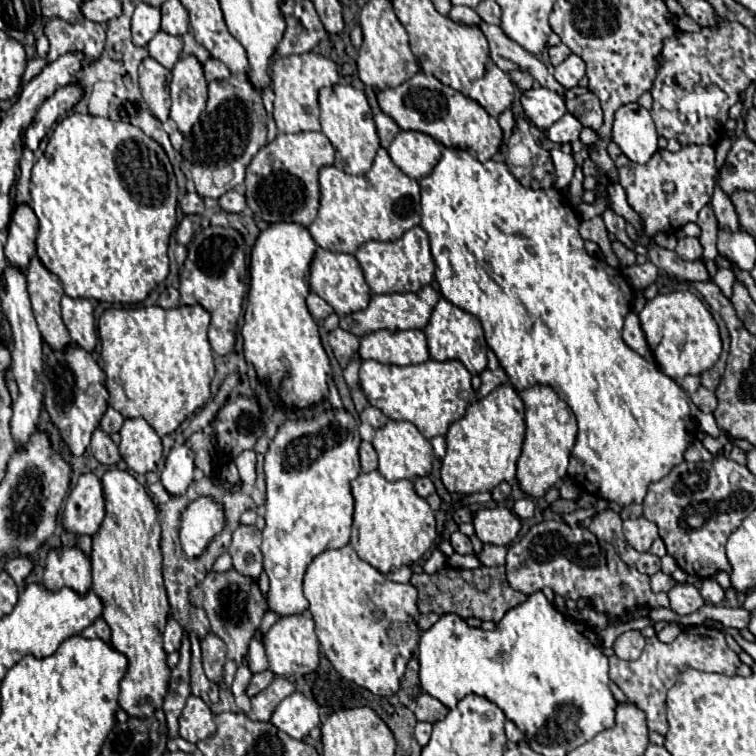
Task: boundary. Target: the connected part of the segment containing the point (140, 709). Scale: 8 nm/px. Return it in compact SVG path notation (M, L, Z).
M111 468L103 476L103 490L107 502L107 516L101 530L93 536L93 552L91 552L91 566L93 566L93 592L103 600L103 618L111 626L111 644L119 652L129 658L129 668L125 678L121 680L121 694L119 704L121 708L135 718L151 716L157 708L161 708L163 698L167 694L169 684L169 666L167 654L163 650L163 628L169 616L169 602L163 586L161 576L161 526L157 520L157 510L153 500L149 498L143 484L139 484L129 472Z

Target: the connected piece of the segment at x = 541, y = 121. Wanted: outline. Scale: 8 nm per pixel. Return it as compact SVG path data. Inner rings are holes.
M531 88L523 92L521 106L523 106L525 116L539 130L547 130L553 122L557 122L567 112L563 96L547 88Z

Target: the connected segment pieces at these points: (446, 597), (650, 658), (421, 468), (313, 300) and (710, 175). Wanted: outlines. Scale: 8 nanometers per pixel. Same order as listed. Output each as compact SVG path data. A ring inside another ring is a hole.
M445 566L431 576L429 574L413 574L411 584L419 590L419 612L421 612L419 628L421 630L431 628L435 624L435 620L447 612L455 612L463 620L477 616L479 620L499 622L509 608L521 604L527 598L523 592L515 592L507 584L505 566L493 566L493 568L481 566L475 570L461 570L461 568Z
M691 626L685 628L671 644L661 642L657 636L647 638L645 650L641 658L633 662L619 660L617 656L609 658L611 662L611 680L623 690L623 694L629 698L631 704L635 704L639 710L647 716L647 726L653 732L659 732L661 736L667 734L667 716L665 716L665 694L675 684L677 676L687 670L703 670L703 672L719 672L727 676L735 676L737 668L741 666L739 656L727 646L725 634L719 628L713 626Z
M389 420L383 428L375 430L373 446L375 446L377 456L379 456L379 472L389 482L397 482L397 480L403 480L403 478L413 480L417 476L427 476L431 472L433 458L435 458L431 442L411 422Z
M309 294L307 296L307 308L309 308L309 312L311 312L311 316L313 318L327 318L329 314L333 314L333 308L323 300L323 298L319 298L317 294Z
M689 144L679 152L669 152L665 148L657 150L647 164L629 162L619 168L619 182L627 192L627 202L635 212L641 214L645 236L653 238L657 232L677 232L687 222L695 222L699 210L711 202L711 194L715 188L715 150L713 146L697 146ZM671 182L675 186L673 192L665 192L663 184Z

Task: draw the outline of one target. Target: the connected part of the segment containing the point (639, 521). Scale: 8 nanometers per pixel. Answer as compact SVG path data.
M635 518L635 520L625 520L623 522L623 534L629 546L633 546L639 552L647 552L653 540L659 536L657 526L649 522L647 518Z

